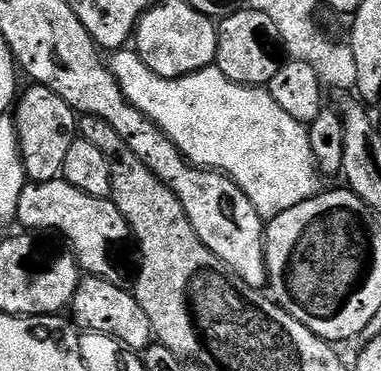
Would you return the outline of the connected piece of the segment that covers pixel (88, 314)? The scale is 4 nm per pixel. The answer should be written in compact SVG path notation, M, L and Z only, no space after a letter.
M87 276L80 281L71 301L69 314L80 331L109 336L132 352L146 350L153 341L149 316L145 316L141 304L137 304L134 293L117 288L117 284L109 284L109 280L104 278Z

